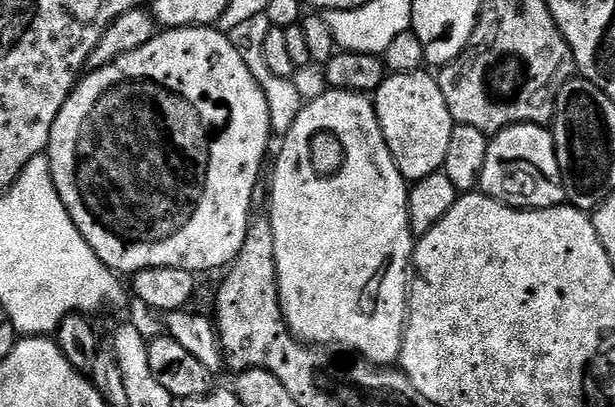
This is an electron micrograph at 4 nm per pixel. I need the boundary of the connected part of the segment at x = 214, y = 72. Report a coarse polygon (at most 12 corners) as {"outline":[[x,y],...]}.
{"outline":[[215,27],[88,72],[45,156],[119,275],[226,270],[271,140]]}

